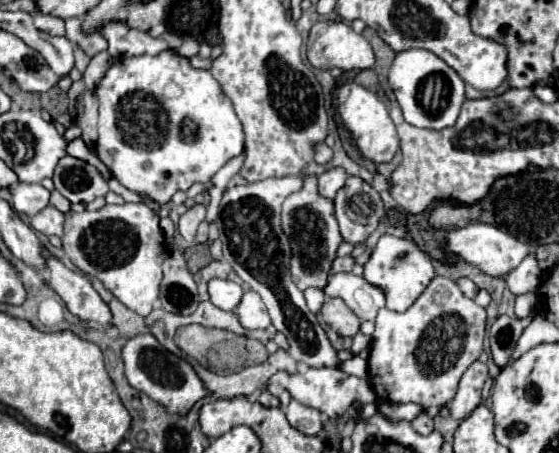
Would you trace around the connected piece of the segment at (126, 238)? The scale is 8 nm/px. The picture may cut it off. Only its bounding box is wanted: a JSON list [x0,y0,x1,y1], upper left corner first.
[63,203,169,315]

